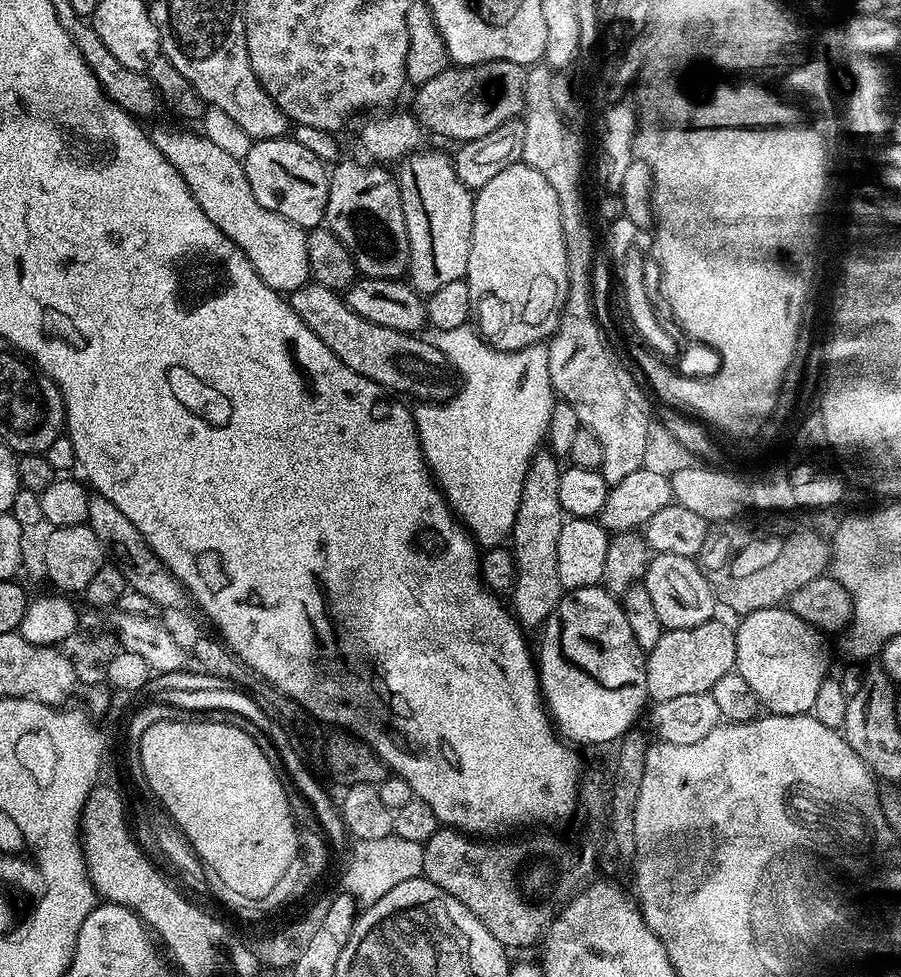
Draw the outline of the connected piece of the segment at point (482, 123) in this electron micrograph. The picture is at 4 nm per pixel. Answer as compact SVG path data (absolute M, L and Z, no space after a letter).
M505 60L446 67L415 89L414 115L429 133L449 136L455 142L482 138L524 112L525 71L525 65Z

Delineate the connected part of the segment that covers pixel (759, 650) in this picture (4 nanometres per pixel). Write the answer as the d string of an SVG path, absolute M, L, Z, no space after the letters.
M787 607L763 608L754 610L735 625L736 666L734 671L750 685L750 690L758 694L761 705L774 716L803 716L811 713L818 696L818 688L829 675L828 656L824 653L821 633L811 628L802 618L789 612Z

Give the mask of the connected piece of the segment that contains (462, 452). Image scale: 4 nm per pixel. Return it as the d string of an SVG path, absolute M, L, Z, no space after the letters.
M465 326L458 330L442 330L441 332L436 332L434 343L436 348L448 359L448 363L454 369L454 372L460 375L460 380L464 385L461 386L460 392L454 393L455 391L453 391L443 402L420 402L415 405L417 407L414 408L416 437L420 440L424 460L428 463L428 470L432 474L432 479L436 487L444 493L448 507L456 513L460 523L470 533L473 541L484 550L498 548L512 535L514 518L518 514L518 506L522 498L522 486L528 473L528 467L532 464L532 457L541 451L548 434L548 427L550 426L550 418L552 417L552 409L554 407L554 393L552 391L552 383L550 382L548 349L543 343L539 343L531 344L529 348L524 348L520 352L497 352L496 349L490 347L484 340L484 337L480 335L479 331L472 326Z

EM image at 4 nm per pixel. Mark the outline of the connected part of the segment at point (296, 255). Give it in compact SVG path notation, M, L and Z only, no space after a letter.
M160 128L151 133L154 146L162 150L162 154L182 174L190 194L202 206L202 214L246 254L250 266L270 286L281 294L289 294L298 290L310 280L310 258L306 258L306 242L308 232L299 228L294 222L274 214L274 210L266 210L258 198L254 198L254 190L250 190L250 182L244 173L241 161L230 158L214 146L199 131L179 132L176 128Z

